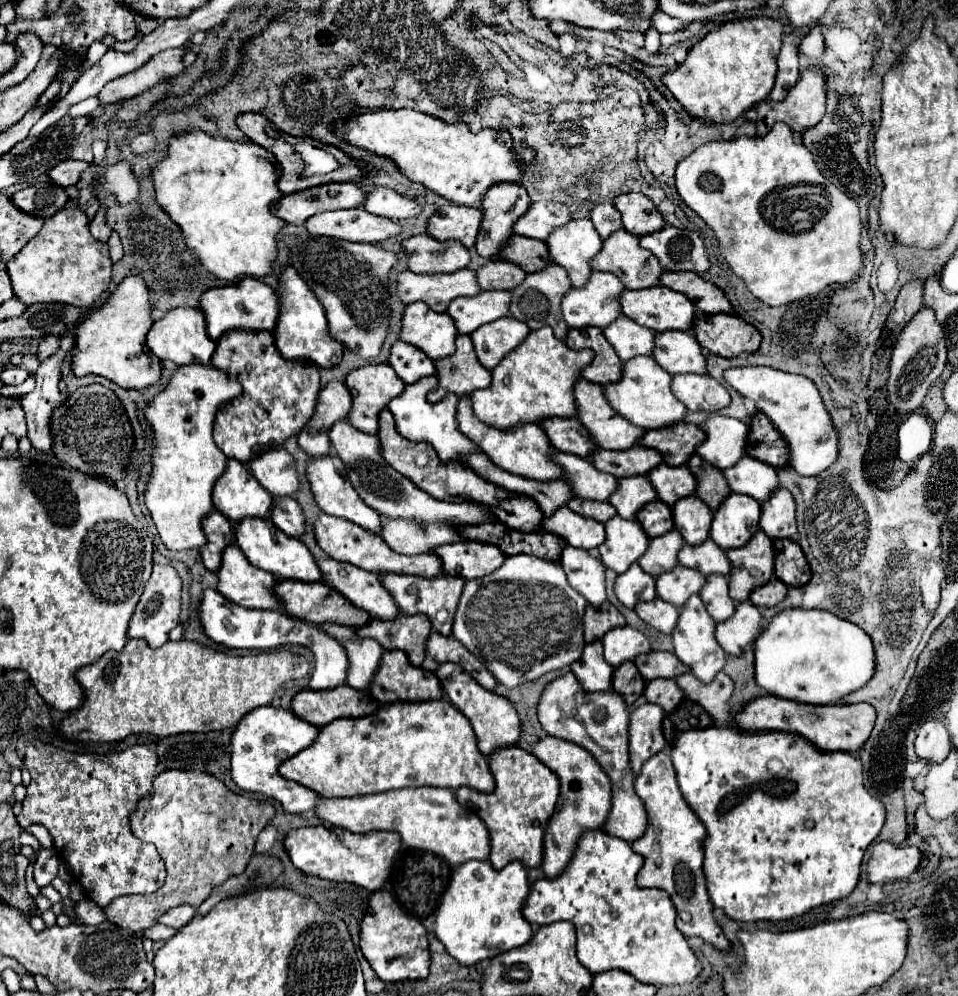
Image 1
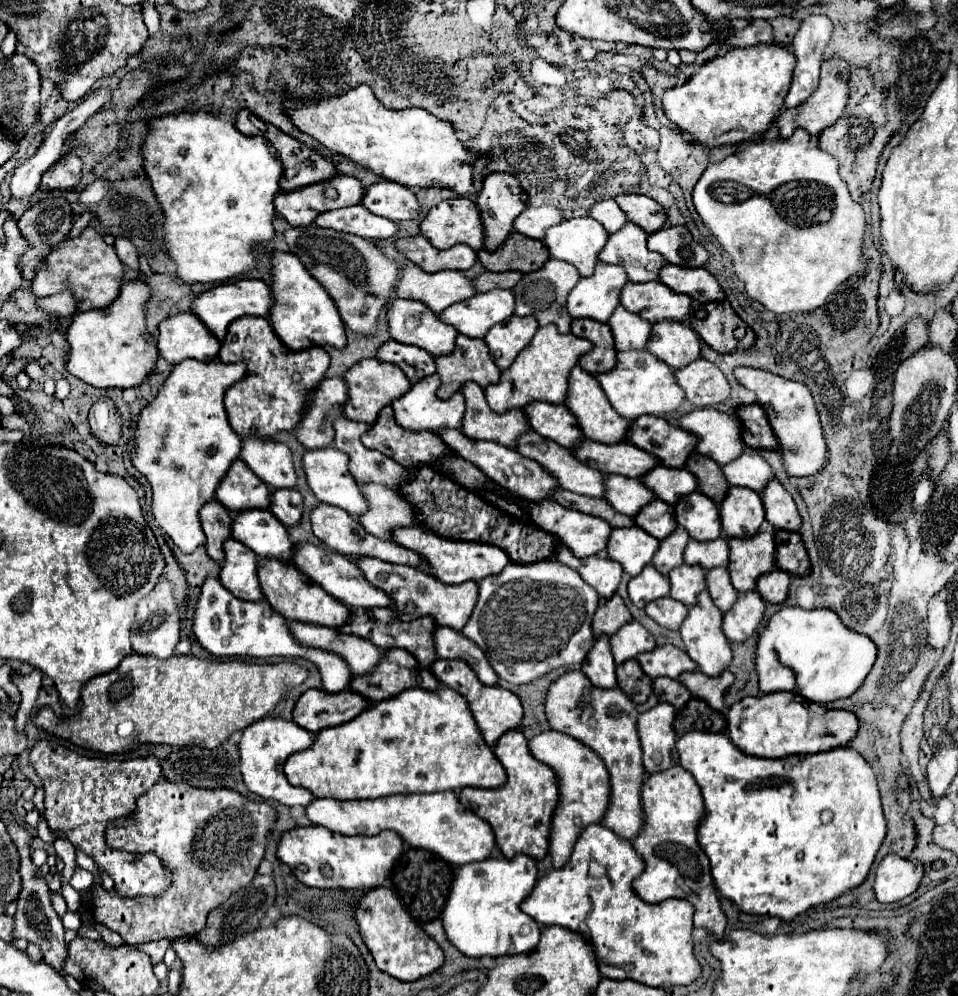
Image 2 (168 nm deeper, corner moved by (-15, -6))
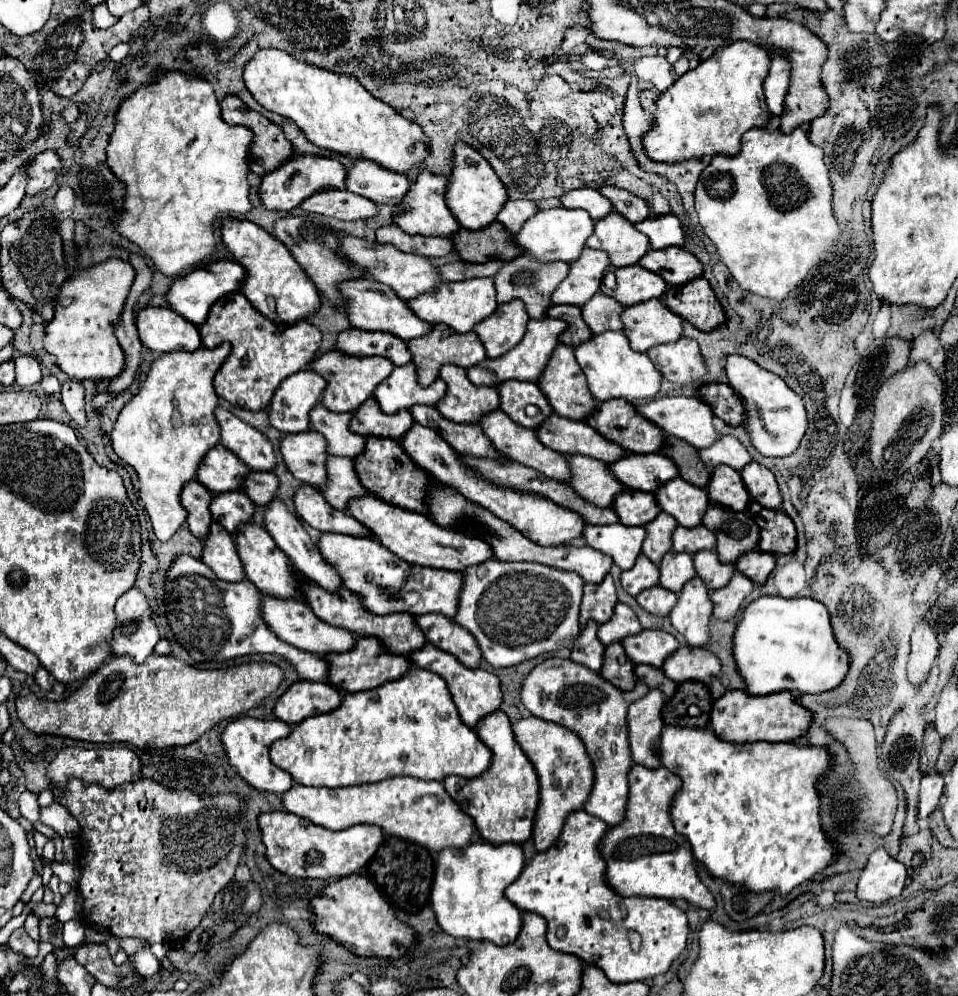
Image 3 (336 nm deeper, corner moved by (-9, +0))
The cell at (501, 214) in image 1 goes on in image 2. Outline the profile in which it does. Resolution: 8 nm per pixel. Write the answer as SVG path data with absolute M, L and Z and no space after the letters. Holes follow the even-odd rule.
M494 172L494 174L488 174L484 178L484 188L480 190L476 204L480 208L480 216L482 216L482 222L484 222L484 248L494 252L512 234L512 230L514 230L512 224L520 216L520 212L524 212L524 208L528 204L528 196L522 190L518 178L514 178L510 174Z

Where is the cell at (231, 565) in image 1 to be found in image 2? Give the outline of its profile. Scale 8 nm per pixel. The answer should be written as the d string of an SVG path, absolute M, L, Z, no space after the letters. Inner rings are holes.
M234 538L226 540L224 552L226 560L222 562L220 570L220 582L224 584L224 588L248 602L264 600L258 580L258 556Z

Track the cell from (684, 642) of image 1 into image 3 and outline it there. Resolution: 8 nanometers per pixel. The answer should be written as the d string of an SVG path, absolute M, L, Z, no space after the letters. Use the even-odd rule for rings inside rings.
M694 576L678 594L678 602L670 612L672 626L686 636L688 646L706 646L710 632L708 620L712 616L712 602L700 576Z

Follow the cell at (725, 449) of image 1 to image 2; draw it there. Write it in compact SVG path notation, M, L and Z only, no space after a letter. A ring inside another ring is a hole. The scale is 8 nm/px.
M696 408L682 416L678 426L698 436L696 450L720 466L730 464L746 448L742 428L734 414L724 414L716 408Z

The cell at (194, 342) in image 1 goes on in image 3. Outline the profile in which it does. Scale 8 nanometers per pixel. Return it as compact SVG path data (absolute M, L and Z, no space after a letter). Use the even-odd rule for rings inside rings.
M140 308L136 314L140 342L152 352L194 352L200 348L200 334L194 324L170 308Z

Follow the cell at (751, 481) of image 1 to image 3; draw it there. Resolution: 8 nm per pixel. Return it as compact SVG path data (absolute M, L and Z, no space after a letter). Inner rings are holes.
M720 436L718 442L714 442L714 446L698 450L698 454L710 470L718 464L728 464L734 470L742 470L748 462L752 462L748 450L734 436Z

